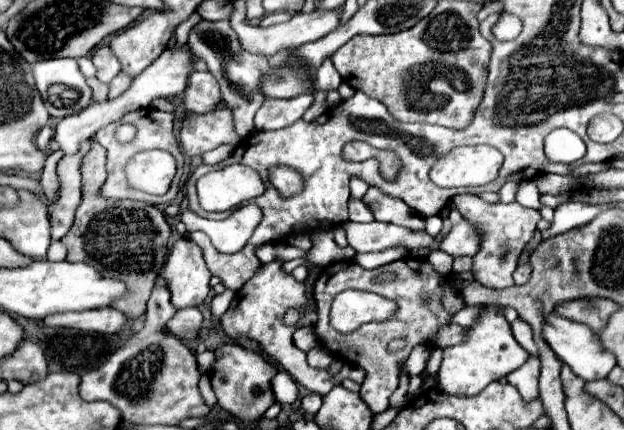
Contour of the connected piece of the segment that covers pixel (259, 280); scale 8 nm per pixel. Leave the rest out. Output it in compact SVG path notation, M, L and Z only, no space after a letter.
M273 260L269 264L263 264L259 268L259 272L255 272L255 276L251 276L251 280L239 290L239 296L235 294L231 308L221 316L221 326L225 330L225 334L229 338L237 338L237 336L247 336L251 340L257 340L261 344L261 350L271 356L281 368L285 368L301 386L305 386L307 390L325 396L333 386L341 384L344 379L350 378L357 383L362 383L366 372L359 366L351 366L345 364L337 374L330 375L326 369L315 370L307 364L305 360L305 352L301 352L291 336L297 328L301 326L313 326L317 314L315 312L307 312L303 322L299 326L287 326L283 324L283 316L289 308L305 308L309 302L305 298L305 286L303 282L297 282L291 274L283 272L281 268L281 260Z

